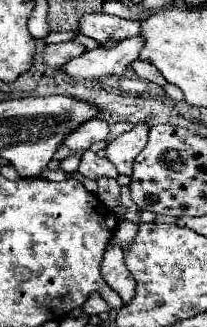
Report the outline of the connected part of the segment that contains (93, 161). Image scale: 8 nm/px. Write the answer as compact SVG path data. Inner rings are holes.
M84 151L82 153L82 161L80 161L80 167L78 171L86 177L86 179L98 179L102 175L106 177L118 177L118 171L114 169L114 165L104 159L104 157L98 157L96 153L92 151Z

